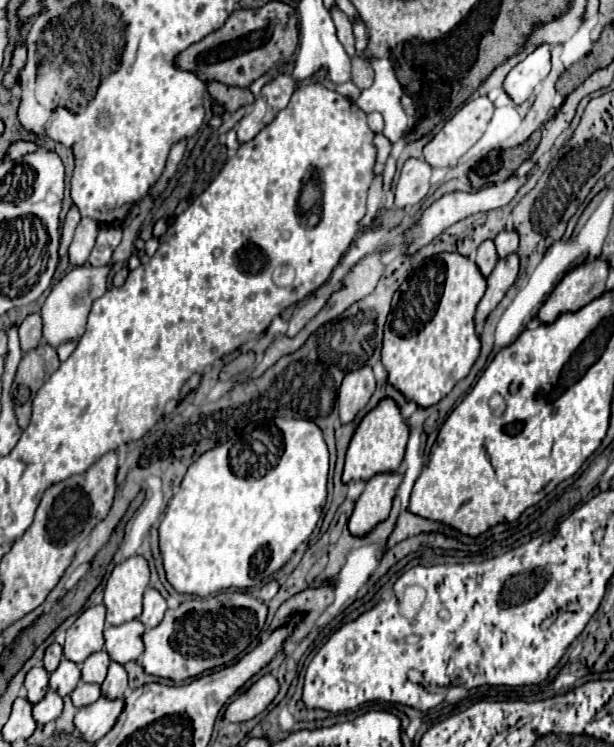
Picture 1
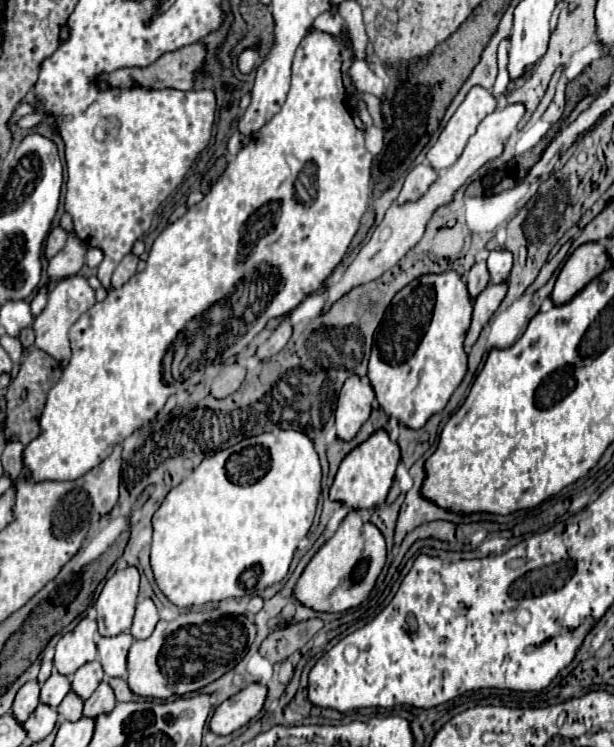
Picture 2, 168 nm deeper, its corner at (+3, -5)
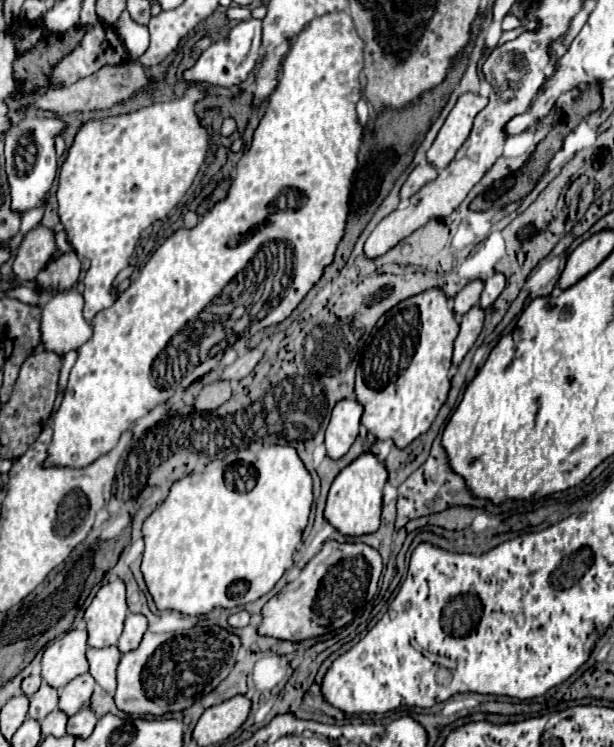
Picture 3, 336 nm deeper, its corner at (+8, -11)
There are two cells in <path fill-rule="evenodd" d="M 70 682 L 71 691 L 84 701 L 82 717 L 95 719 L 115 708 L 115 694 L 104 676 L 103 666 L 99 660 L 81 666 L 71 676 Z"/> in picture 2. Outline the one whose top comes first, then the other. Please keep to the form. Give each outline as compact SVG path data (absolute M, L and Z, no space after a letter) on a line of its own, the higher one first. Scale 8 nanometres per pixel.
M99 660L91 661L81 666L71 676L71 691L76 693L85 702L86 699L93 695L95 689L105 678L103 666L99 663Z
M105 678L93 695L85 700L82 717L95 719L97 716L108 714L115 708L116 703L113 689L109 686L108 679Z

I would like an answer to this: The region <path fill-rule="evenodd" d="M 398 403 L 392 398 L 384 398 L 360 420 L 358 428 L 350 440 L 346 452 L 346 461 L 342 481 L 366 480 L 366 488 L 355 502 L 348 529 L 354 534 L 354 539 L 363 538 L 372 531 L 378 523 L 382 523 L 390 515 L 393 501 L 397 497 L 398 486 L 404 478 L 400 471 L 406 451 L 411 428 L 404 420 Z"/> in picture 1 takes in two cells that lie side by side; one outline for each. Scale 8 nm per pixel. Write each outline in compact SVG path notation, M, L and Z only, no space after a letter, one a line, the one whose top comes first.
M384 398L360 420L358 428L350 440L346 452L346 461L342 481L348 483L353 480L368 481L375 474L399 471L404 460L406 442L408 442L411 428L404 420L398 403L392 398Z
M390 471L375 474L366 484L364 492L355 502L348 529L354 539L363 538L378 523L382 523L390 515L393 501L397 497L398 486L402 484L403 472Z

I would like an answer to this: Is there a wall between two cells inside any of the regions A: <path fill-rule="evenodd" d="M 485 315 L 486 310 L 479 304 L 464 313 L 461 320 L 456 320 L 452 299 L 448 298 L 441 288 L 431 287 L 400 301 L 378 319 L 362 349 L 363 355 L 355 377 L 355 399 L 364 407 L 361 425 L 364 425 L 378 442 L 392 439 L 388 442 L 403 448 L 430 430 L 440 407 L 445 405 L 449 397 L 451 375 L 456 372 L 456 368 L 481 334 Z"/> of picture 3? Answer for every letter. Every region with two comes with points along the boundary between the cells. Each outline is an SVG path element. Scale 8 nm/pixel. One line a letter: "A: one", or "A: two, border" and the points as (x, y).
A: two, border (459, 320), (459, 328), (452, 344), (450, 375)

